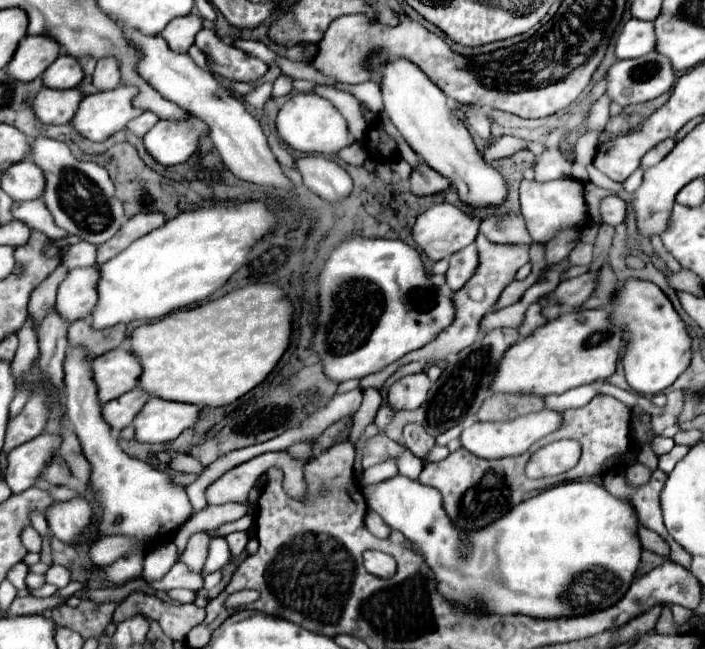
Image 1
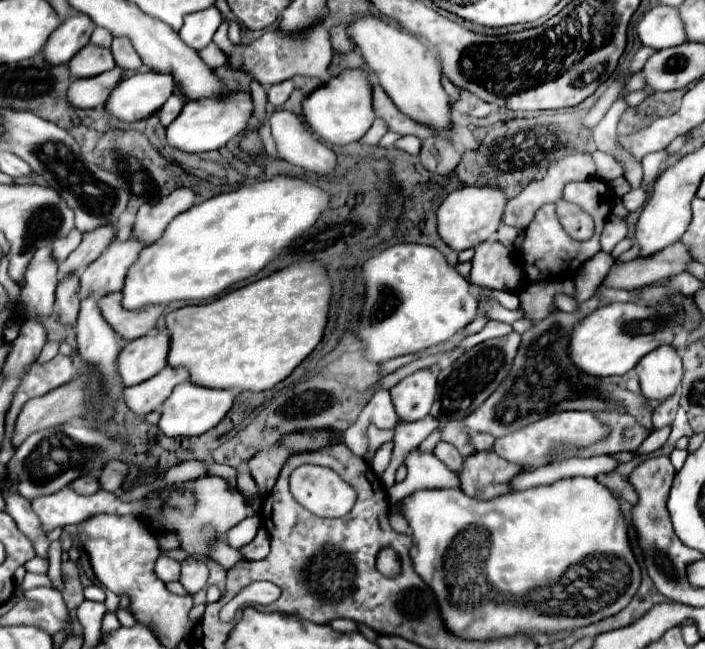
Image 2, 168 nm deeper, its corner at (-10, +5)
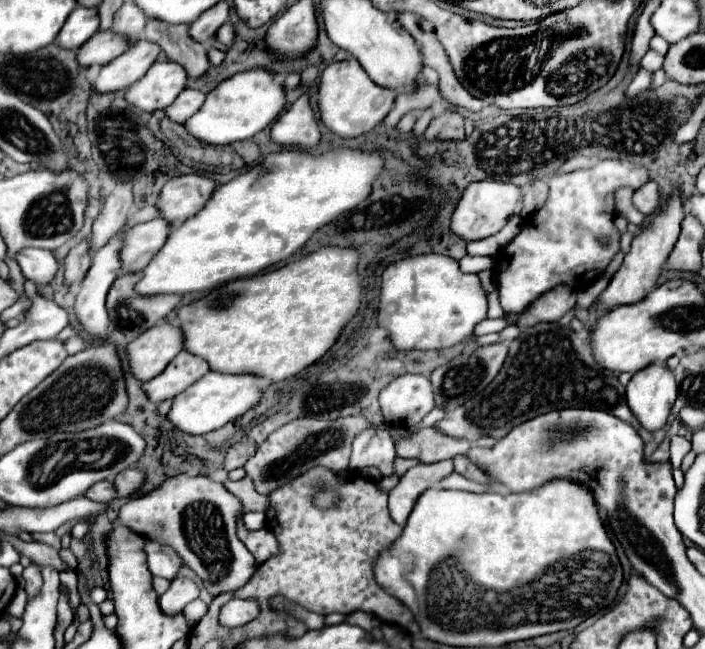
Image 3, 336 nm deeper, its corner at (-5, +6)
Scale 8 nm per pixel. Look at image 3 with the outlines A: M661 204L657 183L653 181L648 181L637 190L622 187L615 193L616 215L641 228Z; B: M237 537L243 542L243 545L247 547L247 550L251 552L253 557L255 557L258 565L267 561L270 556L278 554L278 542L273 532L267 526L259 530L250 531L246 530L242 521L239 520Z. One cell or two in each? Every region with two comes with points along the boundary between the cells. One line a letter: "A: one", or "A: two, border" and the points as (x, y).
A: two, border (634, 190), (631, 195), (632, 203), (647, 217)
B: one

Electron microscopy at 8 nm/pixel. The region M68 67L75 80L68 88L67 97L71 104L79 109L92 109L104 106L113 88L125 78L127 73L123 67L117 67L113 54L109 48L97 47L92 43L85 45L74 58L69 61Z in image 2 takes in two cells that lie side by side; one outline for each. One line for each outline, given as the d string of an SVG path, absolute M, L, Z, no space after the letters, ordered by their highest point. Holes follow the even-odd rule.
M90 42L80 49L68 63L71 75L75 78L94 77L116 66L109 48L97 47Z
M113 67L105 73L94 77L75 78L68 88L67 97L71 104L79 109L92 109L104 106L113 88L125 78L123 67Z

